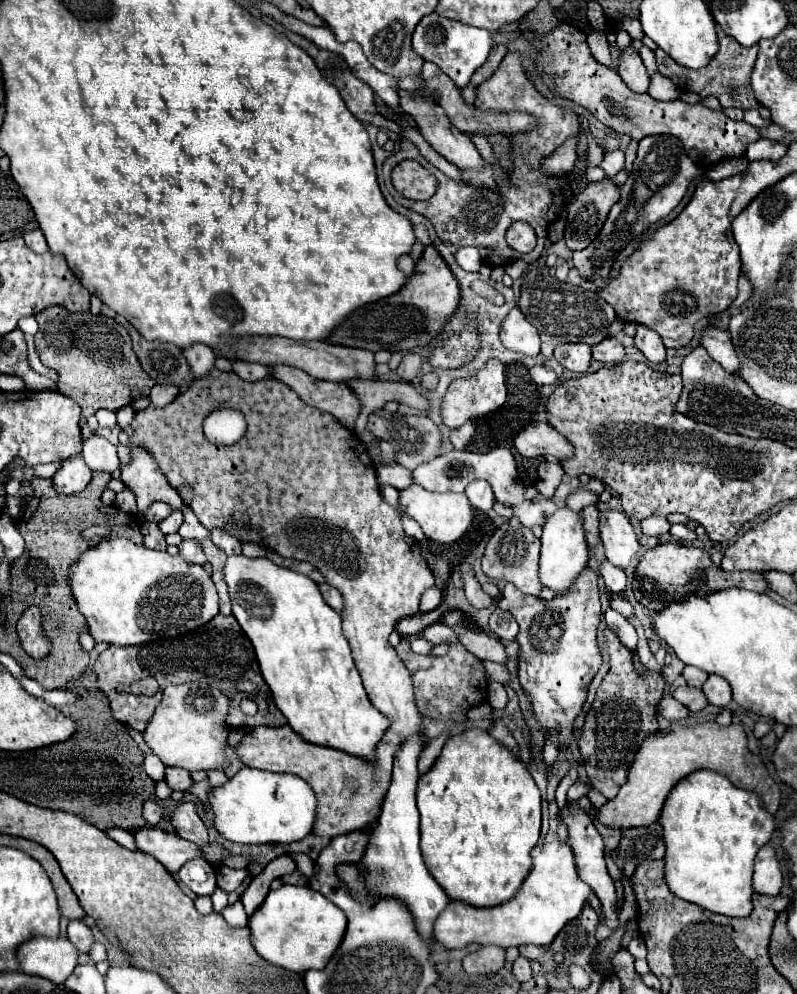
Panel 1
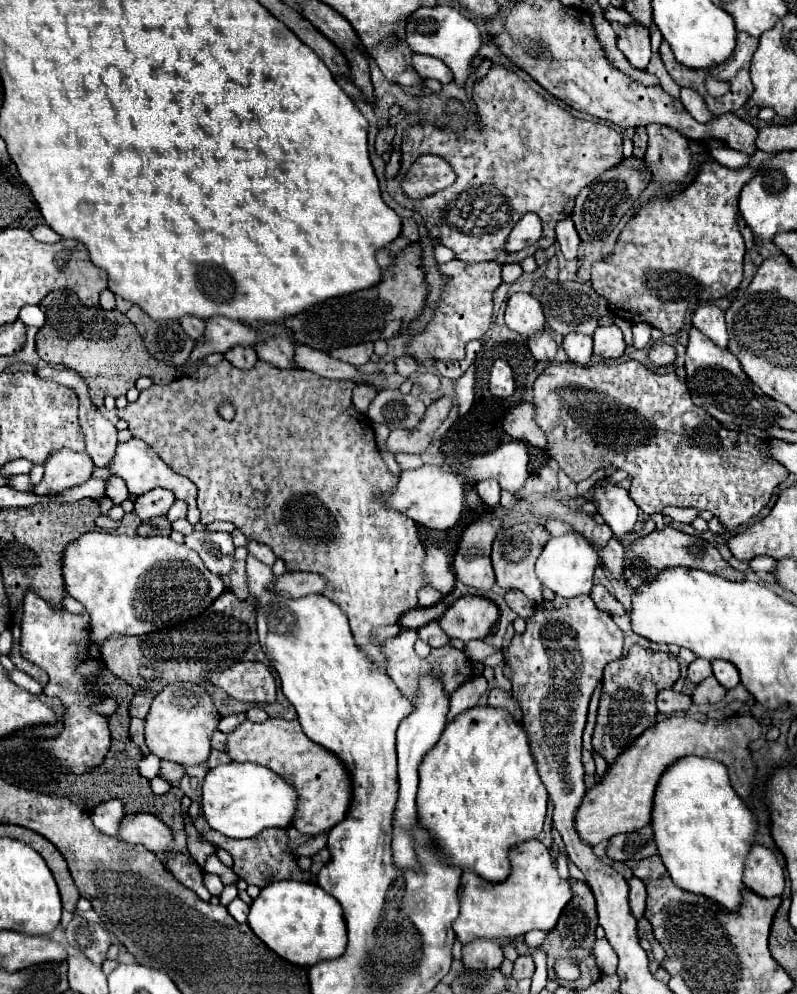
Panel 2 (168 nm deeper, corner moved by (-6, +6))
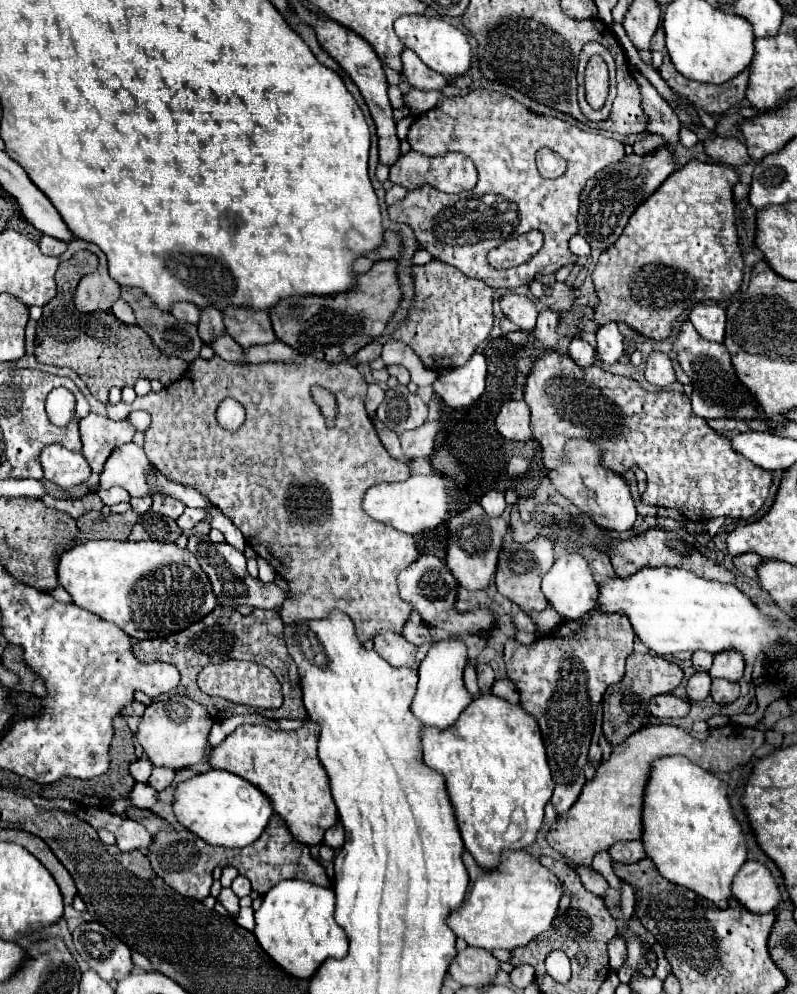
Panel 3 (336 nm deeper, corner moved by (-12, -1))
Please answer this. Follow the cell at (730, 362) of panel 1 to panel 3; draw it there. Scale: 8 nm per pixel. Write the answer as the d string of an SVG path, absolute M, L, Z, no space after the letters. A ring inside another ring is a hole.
M698 304L688 320L700 332L702 338L712 342L724 342L724 324L726 324L726 310L718 304Z

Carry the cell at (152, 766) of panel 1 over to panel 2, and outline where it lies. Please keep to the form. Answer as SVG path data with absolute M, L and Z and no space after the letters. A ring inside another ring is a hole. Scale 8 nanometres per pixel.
M152 753L144 755L142 761L138 763L138 769L140 769L140 775L146 777L146 779L154 779L158 777L160 773L160 759L156 759Z

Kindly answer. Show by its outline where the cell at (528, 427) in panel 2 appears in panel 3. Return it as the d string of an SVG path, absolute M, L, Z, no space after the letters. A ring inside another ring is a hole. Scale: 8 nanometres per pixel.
M508 400L496 414L496 428L504 438L530 440L530 410L524 400Z

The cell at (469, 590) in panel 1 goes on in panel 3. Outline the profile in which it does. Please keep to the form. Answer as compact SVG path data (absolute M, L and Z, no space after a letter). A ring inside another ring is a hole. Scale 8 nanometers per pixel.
M470 504L464 512L450 516L448 526L448 546L446 546L446 566L456 576L458 584L468 590L484 590L496 572L496 560L502 546L502 538L508 532L508 522L504 518L490 518L480 504Z

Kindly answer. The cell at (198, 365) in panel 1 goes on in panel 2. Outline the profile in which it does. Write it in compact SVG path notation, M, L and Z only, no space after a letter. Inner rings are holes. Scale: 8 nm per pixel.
M184 317L180 321L180 325L188 333L188 337L194 337L194 341L198 341L202 337L202 333L204 333L204 321L198 319L198 317Z

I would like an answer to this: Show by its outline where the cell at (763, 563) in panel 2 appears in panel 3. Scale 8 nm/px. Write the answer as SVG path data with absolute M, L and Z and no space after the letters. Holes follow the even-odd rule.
M742 554L742 556L734 556L732 562L744 576L756 578L756 566L762 562L762 558L758 554Z

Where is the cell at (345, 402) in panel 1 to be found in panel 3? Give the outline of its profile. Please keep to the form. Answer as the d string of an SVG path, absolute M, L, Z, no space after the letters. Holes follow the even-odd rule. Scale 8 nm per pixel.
M226 308L224 326L226 334L230 334L242 348L276 340L268 312L254 312L250 308Z

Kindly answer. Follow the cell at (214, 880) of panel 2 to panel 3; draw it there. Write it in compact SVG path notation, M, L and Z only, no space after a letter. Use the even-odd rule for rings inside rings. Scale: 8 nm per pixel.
M222 888L220 896L218 896L218 902L228 910L228 914L230 914L230 916L236 916L236 914L238 914L238 910L240 910L240 906L238 906L240 898L238 898L230 888Z

